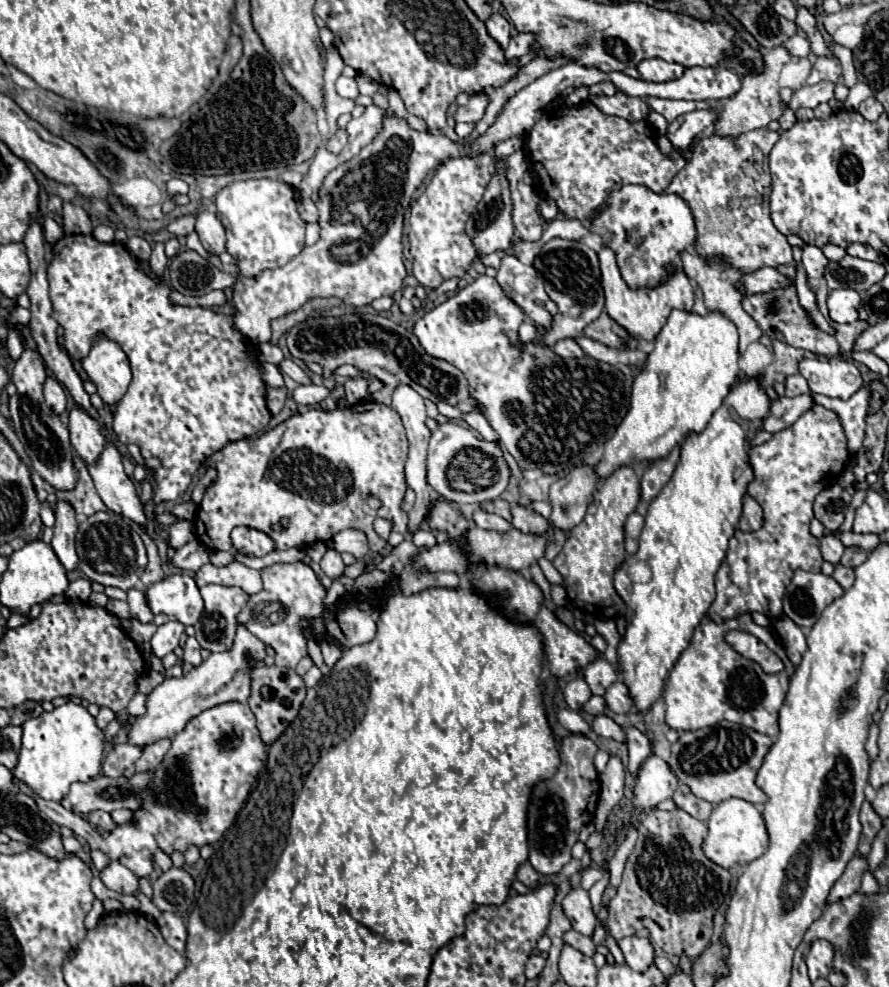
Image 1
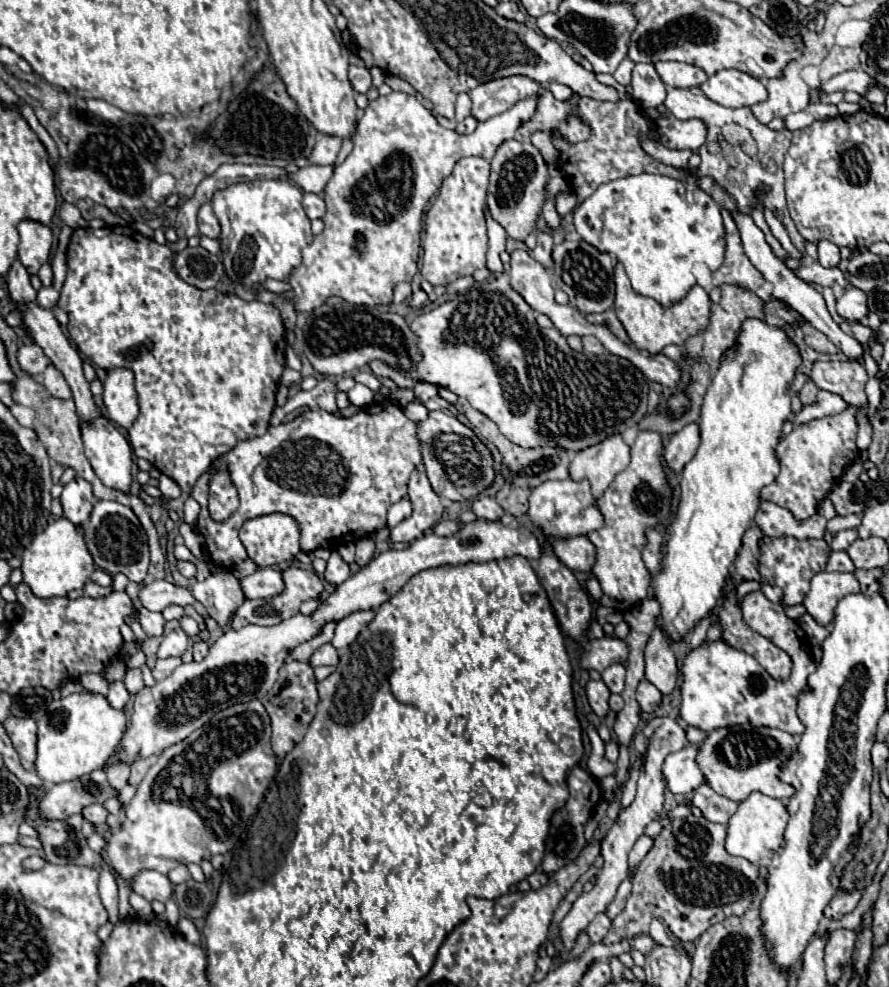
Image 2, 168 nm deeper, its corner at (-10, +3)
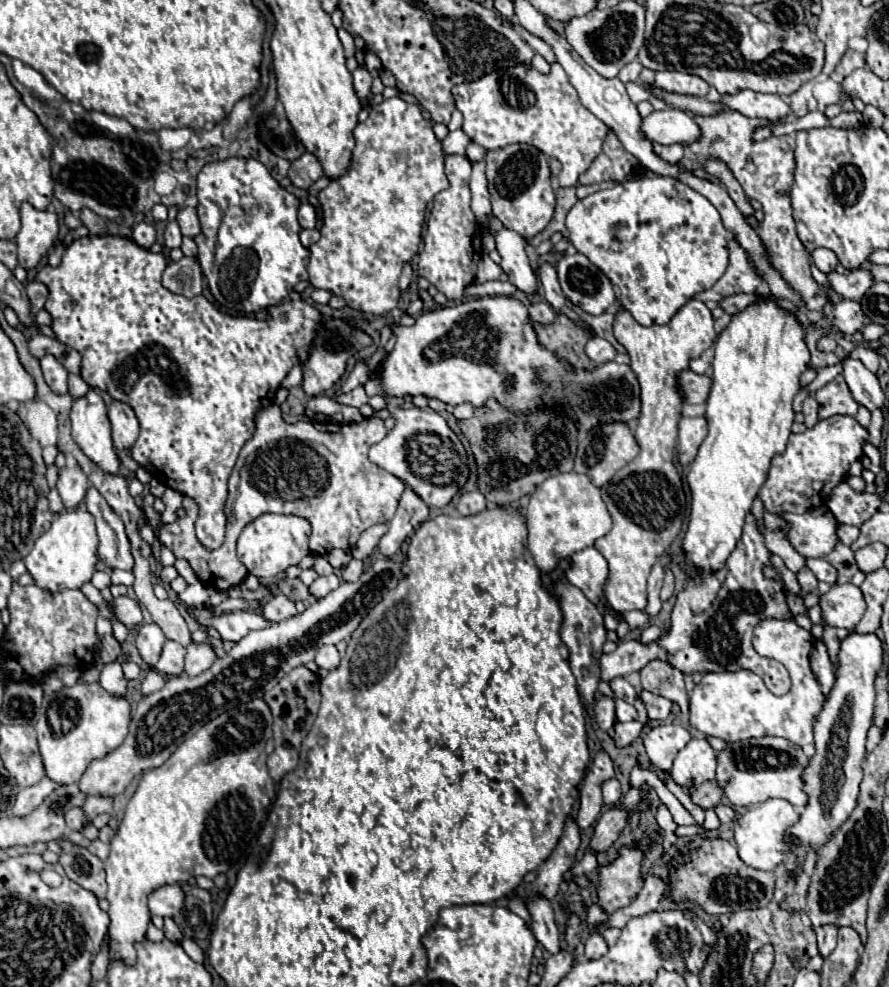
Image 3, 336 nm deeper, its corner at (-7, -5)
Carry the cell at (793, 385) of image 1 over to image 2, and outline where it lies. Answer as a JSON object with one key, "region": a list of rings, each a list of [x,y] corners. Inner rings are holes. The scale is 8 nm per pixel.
{"region":[[[808,379],[808,381],[806,381],[806,385],[804,385],[804,387],[802,387],[802,391],[800,391],[800,401],[802,401],[804,405],[812,405],[812,403],[816,401],[816,395],[818,395],[818,389],[816,389],[814,381],[812,381],[812,379]]]}

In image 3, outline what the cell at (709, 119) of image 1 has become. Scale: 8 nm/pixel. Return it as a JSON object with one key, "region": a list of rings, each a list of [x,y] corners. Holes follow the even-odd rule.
{"region":[[[653,143],[653,149],[661,159],[665,159],[669,163],[679,163],[685,155],[685,145],[657,145],[657,143]]]}

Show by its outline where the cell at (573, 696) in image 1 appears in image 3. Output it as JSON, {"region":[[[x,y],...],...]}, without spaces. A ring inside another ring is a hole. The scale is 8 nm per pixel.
{"region":[[[599,695],[595,701],[595,721],[603,731],[611,731],[611,727],[615,725],[615,703],[611,697]]]}

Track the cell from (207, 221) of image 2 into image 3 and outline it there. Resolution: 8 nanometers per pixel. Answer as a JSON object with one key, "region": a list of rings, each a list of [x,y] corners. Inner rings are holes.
{"region":[[[183,207],[177,215],[177,221],[179,221],[179,227],[181,227],[183,235],[197,237],[201,233],[201,223],[199,223],[195,207]]]}

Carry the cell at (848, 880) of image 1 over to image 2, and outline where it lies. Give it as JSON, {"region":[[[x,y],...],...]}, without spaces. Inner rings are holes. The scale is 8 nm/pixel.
{"region":[[[852,891],[852,893],[846,893],[846,895],[834,897],[834,899],[826,905],[824,917],[828,917],[828,919],[840,919],[840,917],[844,917],[846,913],[850,913],[850,911],[858,905],[860,897],[862,897],[862,891]]]}

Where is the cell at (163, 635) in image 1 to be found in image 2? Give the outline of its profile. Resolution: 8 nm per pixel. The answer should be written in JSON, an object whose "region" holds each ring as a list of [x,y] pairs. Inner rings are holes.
{"region":[[[174,629],[172,633],[164,635],[160,649],[158,649],[158,657],[166,659],[166,657],[182,657],[188,649],[188,635],[182,629]]]}

